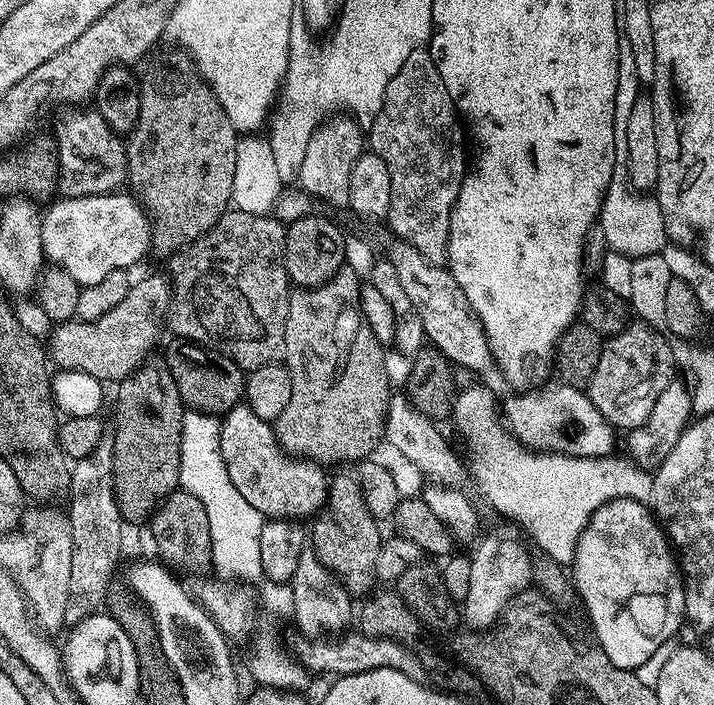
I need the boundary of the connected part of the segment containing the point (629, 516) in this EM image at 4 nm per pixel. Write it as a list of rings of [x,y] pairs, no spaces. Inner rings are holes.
[[[619,496],[594,510],[577,540],[576,552],[570,565],[570,580],[574,592],[576,588],[588,611],[588,620],[596,631],[596,643],[610,658],[610,662],[619,668],[640,670],[679,630],[680,623],[685,623],[684,577],[678,557],[660,521],[650,511],[649,505],[640,500]]]

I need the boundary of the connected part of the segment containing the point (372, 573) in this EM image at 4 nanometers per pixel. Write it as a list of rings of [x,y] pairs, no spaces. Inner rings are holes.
[[[355,475],[331,477],[328,485],[328,503],[311,524],[310,548],[322,562],[322,566],[330,569],[349,593],[367,593],[367,588],[376,580],[376,563],[382,543],[381,525],[366,506],[359,479]]]

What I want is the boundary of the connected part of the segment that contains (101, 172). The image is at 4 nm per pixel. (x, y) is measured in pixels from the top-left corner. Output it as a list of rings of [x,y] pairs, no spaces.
[[[72,110],[68,117],[54,129],[60,155],[59,189],[64,196],[105,196],[107,192],[117,191],[128,178],[128,153],[126,144],[115,130],[95,110]]]

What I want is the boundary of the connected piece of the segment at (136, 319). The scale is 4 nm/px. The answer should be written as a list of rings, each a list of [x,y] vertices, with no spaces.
[[[167,275],[164,276],[148,276],[145,280],[140,280],[131,285],[126,294],[126,298],[122,298],[122,302],[118,302],[118,306],[114,306],[114,310],[110,310],[107,314],[102,314],[102,318],[97,320],[72,319],[68,323],[57,323],[54,331],[50,336],[52,348],[50,344],[50,356],[60,363],[61,369],[79,370],[90,374],[96,380],[101,382],[119,382],[131,372],[135,372],[149,359],[148,356],[152,352],[152,347],[160,340],[160,331],[166,328],[169,309],[172,306],[172,286]]]

